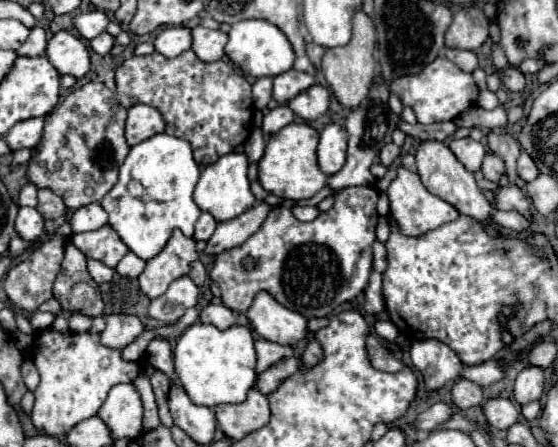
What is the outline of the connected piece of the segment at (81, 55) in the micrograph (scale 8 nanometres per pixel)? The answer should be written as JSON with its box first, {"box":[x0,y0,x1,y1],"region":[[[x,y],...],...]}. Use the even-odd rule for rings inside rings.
{"box":[47,31,91,77],"region":[[[59,31],[47,43],[47,59],[61,75],[83,77],[89,71],[91,55],[89,47],[73,33]]]}

